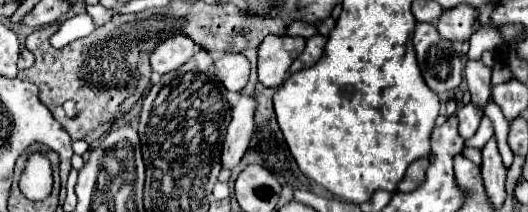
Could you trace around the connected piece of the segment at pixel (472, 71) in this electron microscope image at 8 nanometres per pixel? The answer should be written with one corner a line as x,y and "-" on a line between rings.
470,60
464,70
468,90
472,94
472,102
478,102
478,106
484,106
490,98
490,68
482,60

